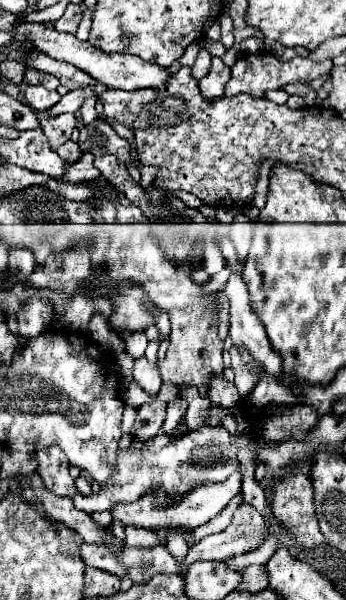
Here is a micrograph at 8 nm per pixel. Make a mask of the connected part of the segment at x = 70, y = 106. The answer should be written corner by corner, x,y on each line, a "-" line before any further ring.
92,86
78,88
78,90
70,90
66,96
60,98
60,102
58,102
56,106
48,108
48,116
56,118
56,116
60,116
60,114
64,114
64,112
76,112
76,110
82,106
82,102
84,102
86,98
90,98
90,96
92,96

